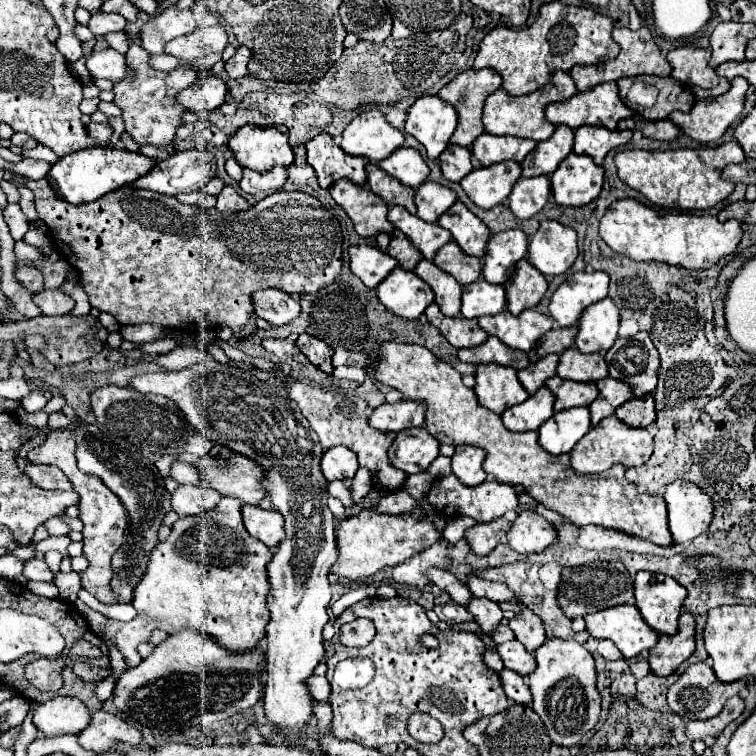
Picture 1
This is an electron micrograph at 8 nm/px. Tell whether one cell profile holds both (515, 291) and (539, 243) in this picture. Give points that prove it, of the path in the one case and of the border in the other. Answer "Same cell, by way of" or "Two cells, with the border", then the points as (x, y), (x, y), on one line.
Two cells, with the border (527, 257), (528, 262), (530, 262), (532, 266), (535, 266), (542, 274), (544, 274), (545, 277), (550, 278)

